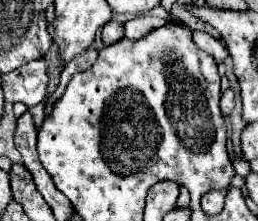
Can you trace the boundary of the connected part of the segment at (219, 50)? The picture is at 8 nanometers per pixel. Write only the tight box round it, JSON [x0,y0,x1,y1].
[193,32,229,62]

